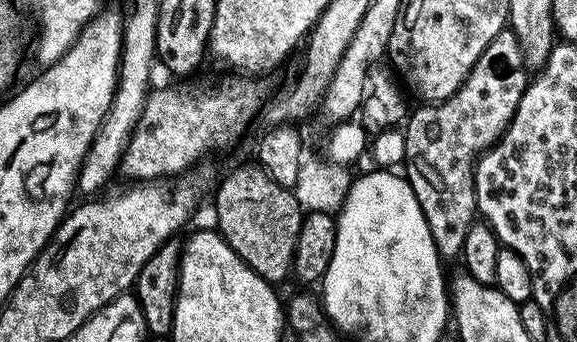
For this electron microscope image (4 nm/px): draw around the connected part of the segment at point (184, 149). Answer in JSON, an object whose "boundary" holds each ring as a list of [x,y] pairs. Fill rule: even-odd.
{"boundary":[[[230,74],[227,80],[220,81],[215,88],[210,88],[207,92],[181,92],[178,88],[151,91],[146,97],[144,110],[122,155],[121,175],[130,176],[126,178],[134,182],[177,178],[182,173],[191,171],[201,161],[198,159],[208,155],[213,148],[226,148],[229,144],[236,143],[245,134],[246,127],[253,122],[254,115],[257,112],[259,115],[264,108],[262,88],[254,80],[257,79],[246,74]]]}

